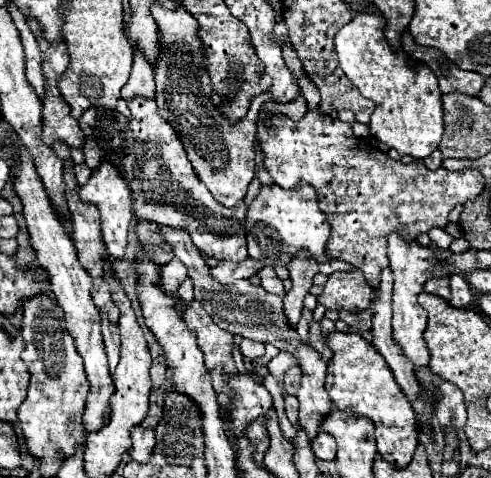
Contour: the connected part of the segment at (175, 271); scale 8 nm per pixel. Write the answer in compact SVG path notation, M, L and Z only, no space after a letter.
M172 259L170 263L162 265L162 273L160 273L160 277L162 277L160 287L162 287L166 293L176 295L178 287L184 283L184 279L188 277L188 273L186 273L184 263L182 263L180 259Z

